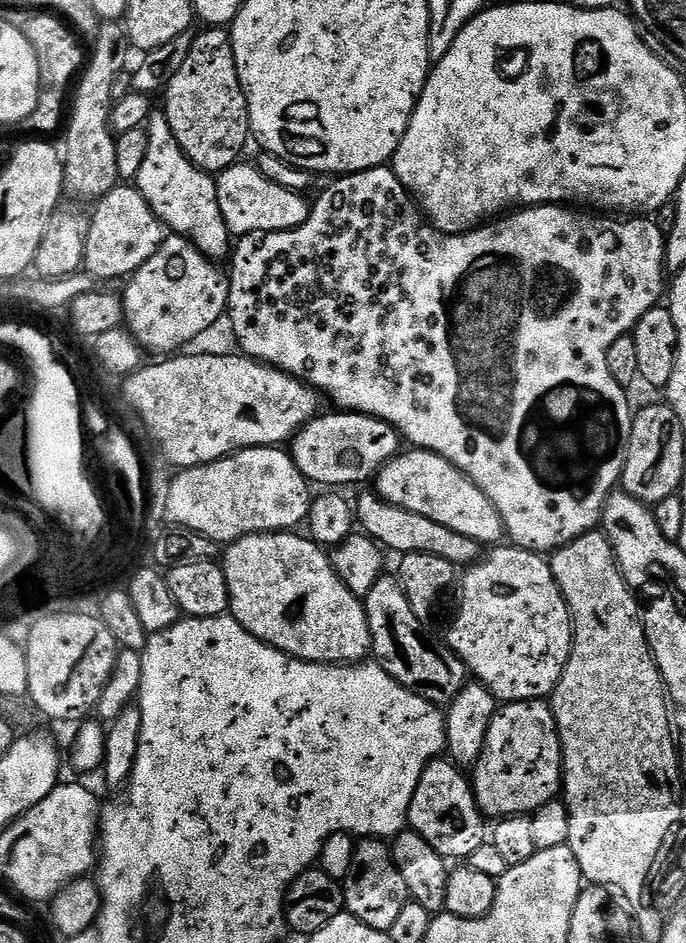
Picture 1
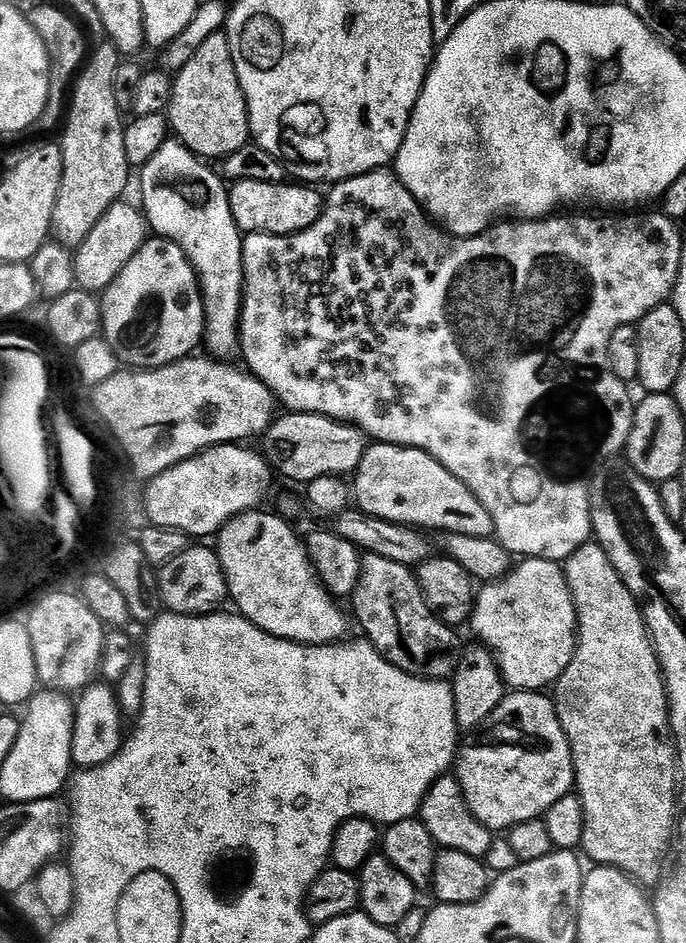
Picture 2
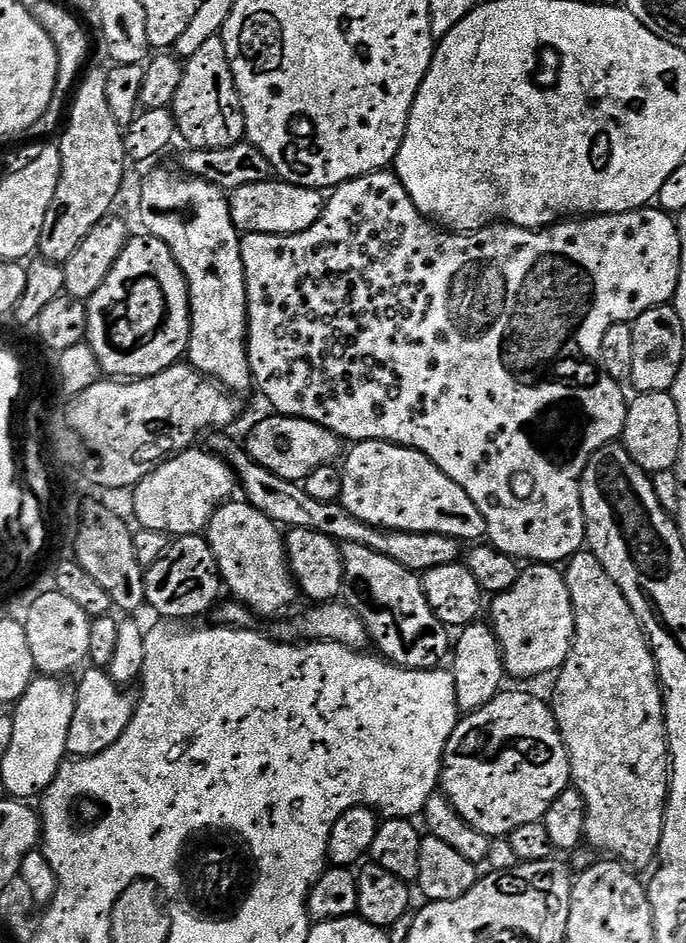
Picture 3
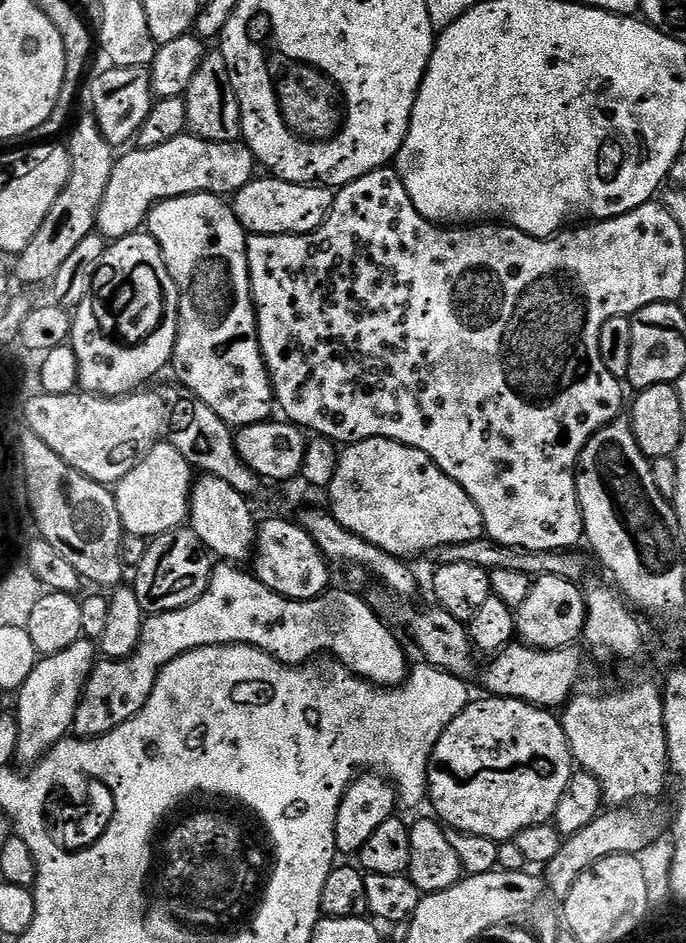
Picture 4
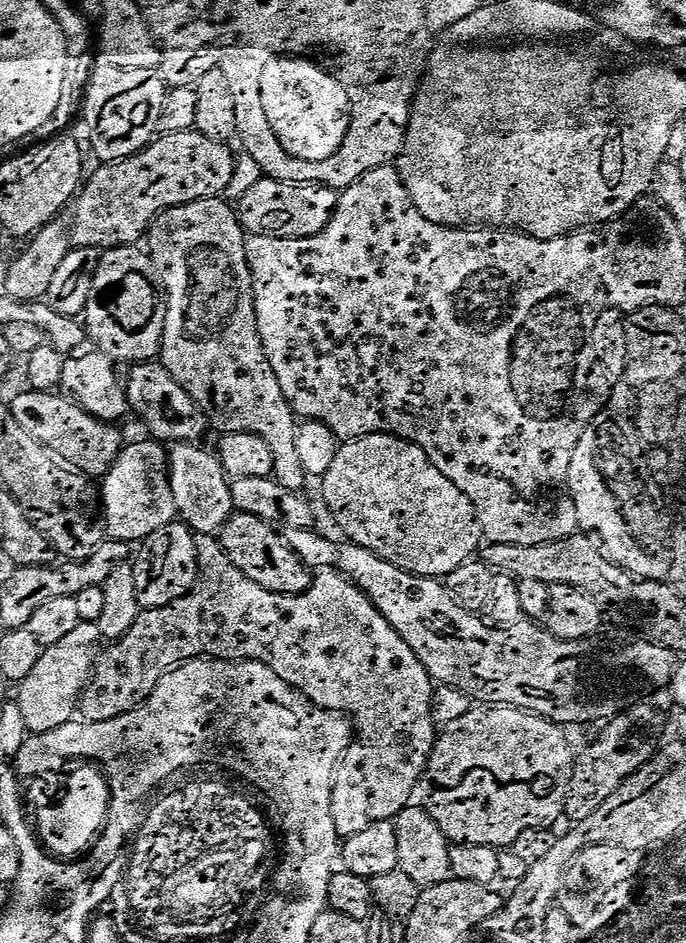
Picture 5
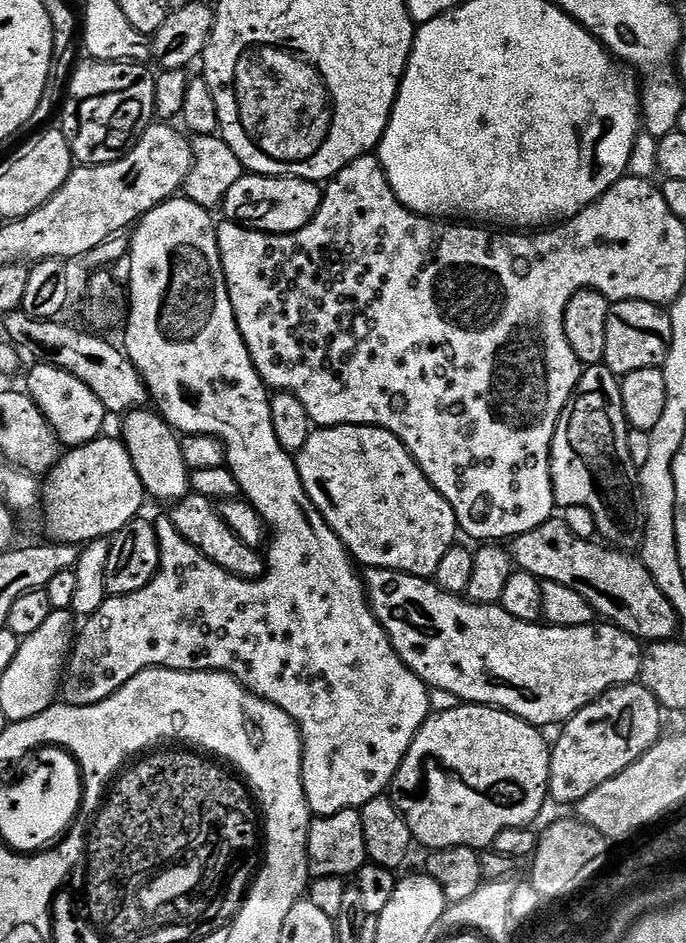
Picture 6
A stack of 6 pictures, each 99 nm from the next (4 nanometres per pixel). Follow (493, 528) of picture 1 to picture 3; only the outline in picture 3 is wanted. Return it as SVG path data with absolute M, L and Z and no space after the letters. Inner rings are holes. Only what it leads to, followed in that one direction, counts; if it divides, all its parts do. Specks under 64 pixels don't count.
M362 440L351 445L352 448L347 449L346 455L342 460L342 494L339 503L343 504L346 510L350 510L350 514L354 514L354 518L358 518L362 522L366 522L375 528L387 528L390 532L425 532L426 534L446 534L450 538L461 542L480 542L485 539L488 527L482 518L482 514L478 510L478 506L474 502L470 502L470 494L466 494L466 490L462 490L462 486L458 486L458 482L454 482L442 470L438 470L438 466L434 466L434 462L430 462L430 458L426 458L418 450L413 448L403 448L400 444L390 444L386 440Z

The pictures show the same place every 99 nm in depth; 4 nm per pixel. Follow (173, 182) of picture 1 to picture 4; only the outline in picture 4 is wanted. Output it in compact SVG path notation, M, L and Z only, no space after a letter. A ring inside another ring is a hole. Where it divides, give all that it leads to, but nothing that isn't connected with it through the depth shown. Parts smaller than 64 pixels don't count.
M195 192L189 196L179 196L163 200L156 204L148 214L146 230L156 239L162 250L162 258L166 262L166 270L170 270L170 278L174 278L174 286L178 286L180 301L178 302L178 334L174 342L174 354L170 365L171 371L176 371L176 376L189 388L191 395L197 400L206 402L218 418L222 418L233 429L239 430L251 424L263 424L274 412L274 397L272 394L272 379L268 377L268 368L264 364L264 356L260 353L260 339L256 333L256 308L252 304L252 283L248 273L248 237L244 227L238 222L233 205L227 199L211 196L205 192Z

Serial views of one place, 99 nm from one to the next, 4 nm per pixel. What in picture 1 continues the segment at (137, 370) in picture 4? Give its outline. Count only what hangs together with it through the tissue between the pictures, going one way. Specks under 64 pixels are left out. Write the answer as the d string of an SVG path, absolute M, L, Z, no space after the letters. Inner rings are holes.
M172 234L138 271L127 277L122 291L124 324L145 353L179 353L191 340L225 319L230 276L216 264L189 240Z

